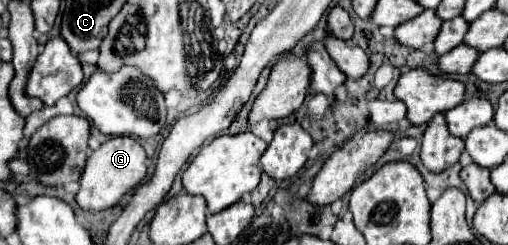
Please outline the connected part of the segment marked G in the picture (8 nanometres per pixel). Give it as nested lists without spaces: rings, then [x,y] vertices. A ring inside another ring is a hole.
[[[113,137],[109,141],[105,141],[99,149],[95,149],[85,163],[83,175],[81,175],[81,189],[77,193],[77,205],[85,211],[103,211],[109,209],[113,205],[119,203],[119,199],[131,191],[133,187],[137,187],[145,173],[145,149],[131,137]]]

